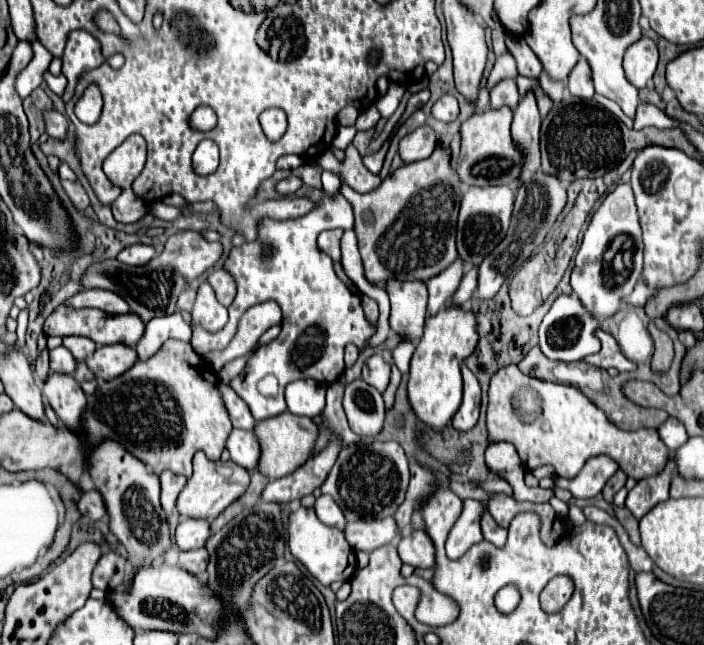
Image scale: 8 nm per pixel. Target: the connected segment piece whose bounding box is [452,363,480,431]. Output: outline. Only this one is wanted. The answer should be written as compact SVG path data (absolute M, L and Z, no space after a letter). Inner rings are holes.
M462 363L460 367L462 367L462 379L464 379L464 399L462 399L462 405L460 405L458 413L452 419L452 425L458 431L468 431L478 421L480 385L478 385L478 379L474 377L474 373L466 367L466 363Z

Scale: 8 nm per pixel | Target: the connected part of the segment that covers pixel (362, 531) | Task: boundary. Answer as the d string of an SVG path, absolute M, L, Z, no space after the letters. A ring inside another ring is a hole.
M394 517L372 519L372 521L356 521L348 523L346 539L350 541L354 551L374 551L382 545L398 541L402 535L398 531L398 523Z

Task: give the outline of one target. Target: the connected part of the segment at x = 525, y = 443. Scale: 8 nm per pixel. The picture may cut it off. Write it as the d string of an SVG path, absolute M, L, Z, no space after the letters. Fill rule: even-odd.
M510 364L502 367L492 377L488 395L490 395L490 401L488 401L488 435L490 435L490 441L492 443L494 441L510 441L518 449L518 455L520 455L526 469L536 469L540 465L552 465L560 477L574 479L580 473L580 469L584 467L584 463L590 457L598 457L598 455L612 457L620 465L620 469L628 477L634 477L634 479L646 479L646 477L658 475L666 467L666 461L668 461L666 457L670 455L670 449L664 445L664 441L660 439L656 429L636 429L636 431L618 429L612 421L608 421L604 411L600 407L596 407L578 387L558 385L558 383L528 377L518 369L518 365Z

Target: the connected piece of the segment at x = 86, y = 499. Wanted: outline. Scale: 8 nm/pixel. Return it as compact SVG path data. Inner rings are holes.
M84 491L78 501L78 509L84 517L90 517L92 521L98 521L106 515L106 503L100 491Z

